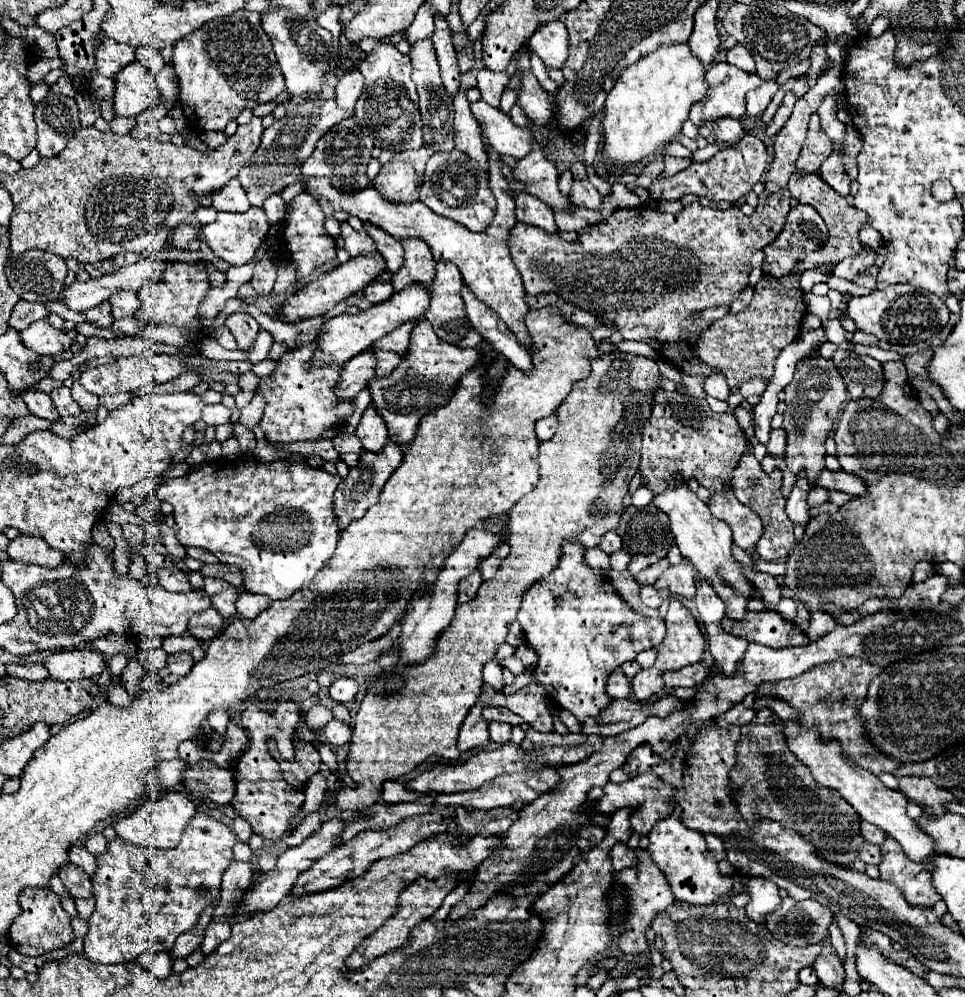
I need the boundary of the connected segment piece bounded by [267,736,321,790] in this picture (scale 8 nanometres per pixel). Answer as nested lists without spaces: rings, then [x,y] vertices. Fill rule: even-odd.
[[[293,738],[293,750],[295,750],[295,758],[293,760],[283,760],[277,750],[275,740],[269,739],[267,747],[270,754],[279,762],[280,772],[283,772],[285,782],[291,788],[305,788],[307,782],[319,772],[321,766],[321,758],[319,752],[315,750],[315,746],[311,742],[303,742],[301,738]]]

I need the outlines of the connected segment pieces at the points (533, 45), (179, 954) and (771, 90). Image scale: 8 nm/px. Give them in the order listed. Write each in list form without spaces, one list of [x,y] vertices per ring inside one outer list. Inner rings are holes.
[[[559,20],[545,24],[543,28],[539,28],[539,32],[535,32],[535,36],[531,36],[529,48],[543,60],[545,66],[561,70],[569,50],[565,24]]]
[[[193,926],[191,930],[179,934],[175,940],[175,946],[171,948],[171,956],[173,958],[187,958],[189,954],[193,954],[201,946],[203,936],[205,936],[205,930],[199,926]]]
[[[767,80],[759,88],[751,90],[747,94],[747,116],[749,118],[759,118],[765,112],[771,98],[775,96],[775,92],[777,92],[777,82],[775,80]]]

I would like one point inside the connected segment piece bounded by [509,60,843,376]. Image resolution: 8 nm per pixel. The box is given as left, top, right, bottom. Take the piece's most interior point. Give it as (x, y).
(648, 271)

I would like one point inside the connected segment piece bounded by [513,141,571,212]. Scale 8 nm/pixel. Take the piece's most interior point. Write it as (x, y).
(538, 174)

